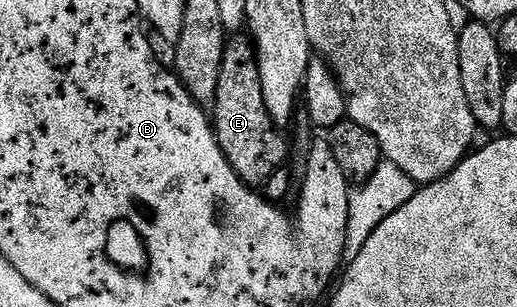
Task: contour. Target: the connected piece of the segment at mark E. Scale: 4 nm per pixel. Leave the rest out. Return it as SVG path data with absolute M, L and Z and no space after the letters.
M234 36L227 41L225 50L222 51L222 63L220 64L220 84L216 84L216 96L212 103L212 125L214 139L220 144L228 164L240 176L240 180L251 188L262 188L269 177L278 169L285 167L288 155L291 153L291 143L283 131L268 116L268 108L264 108L264 92L260 88L260 68L258 67L258 55L254 53L254 44L249 37Z

